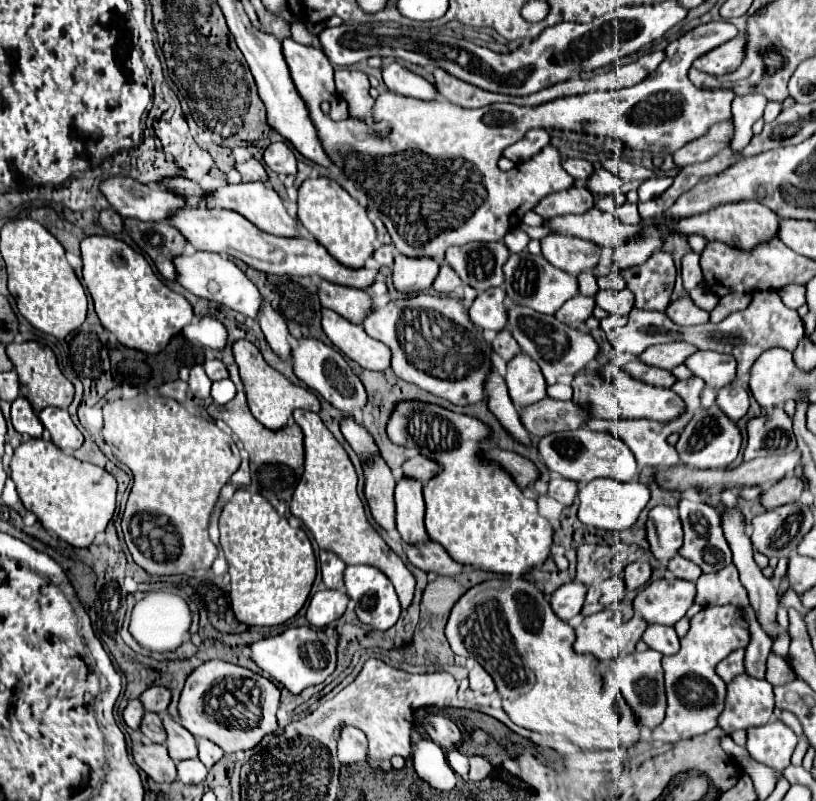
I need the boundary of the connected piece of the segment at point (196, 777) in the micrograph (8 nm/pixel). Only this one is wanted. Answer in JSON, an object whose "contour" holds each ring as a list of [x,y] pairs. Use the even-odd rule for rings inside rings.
{"contour":[[[187,759],[187,761],[181,761],[181,763],[177,765],[177,777],[179,777],[179,781],[183,781],[183,783],[193,783],[193,785],[197,785],[197,783],[205,781],[207,769],[205,769],[205,765],[203,765],[199,759]]]}

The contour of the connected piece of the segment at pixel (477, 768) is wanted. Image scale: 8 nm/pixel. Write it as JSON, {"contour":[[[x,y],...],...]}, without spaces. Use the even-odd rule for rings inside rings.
{"contour":[[[479,755],[469,757],[469,761],[471,761],[471,771],[469,771],[469,779],[471,781],[483,781],[491,773],[491,769],[493,769],[491,763],[487,759],[479,757]]]}

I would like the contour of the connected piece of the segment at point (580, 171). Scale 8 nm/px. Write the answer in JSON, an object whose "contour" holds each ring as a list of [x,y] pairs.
{"contour":[[[565,159],[563,163],[563,169],[577,181],[577,179],[585,179],[585,175],[589,175],[589,171],[593,171],[593,165],[585,159]]]}

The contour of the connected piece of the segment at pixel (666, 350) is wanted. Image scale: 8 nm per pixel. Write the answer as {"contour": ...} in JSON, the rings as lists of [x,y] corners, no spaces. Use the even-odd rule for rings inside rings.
{"contour":[[[669,343],[669,345],[657,345],[657,347],[649,347],[649,351],[645,351],[645,355],[641,355],[643,363],[649,363],[653,367],[661,367],[661,369],[673,369],[677,365],[683,365],[685,359],[693,353],[697,353],[699,349],[695,345],[689,343]]]}

